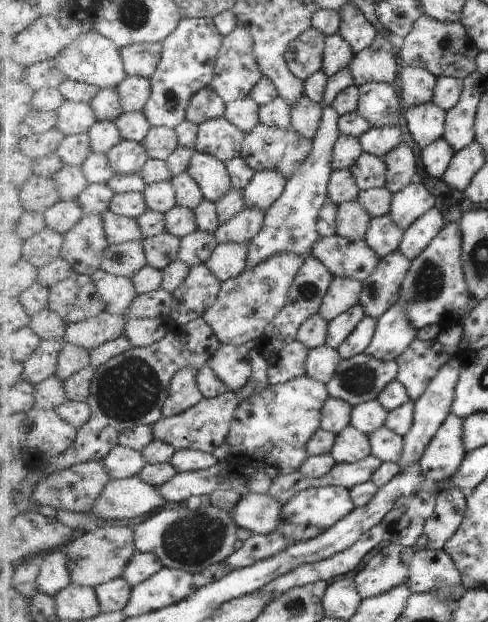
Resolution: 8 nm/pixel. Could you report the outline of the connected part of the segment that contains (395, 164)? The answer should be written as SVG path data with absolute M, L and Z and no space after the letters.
M403 141L401 145L385 157L388 164L387 188L397 194L407 188L414 180L418 179L419 158L415 156L415 150Z

